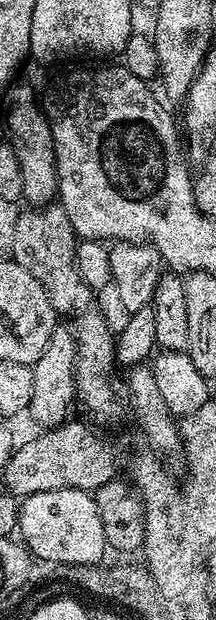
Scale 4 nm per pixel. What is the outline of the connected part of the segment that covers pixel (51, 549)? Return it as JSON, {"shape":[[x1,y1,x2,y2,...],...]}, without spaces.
{"shape":[[69,487,23,496,20,503,18,535,39,562,41,559,50,565,99,564,103,560,100,558,103,557,104,551,109,550,106,533,102,533,102,517,98,517,95,498,87,491]]}

